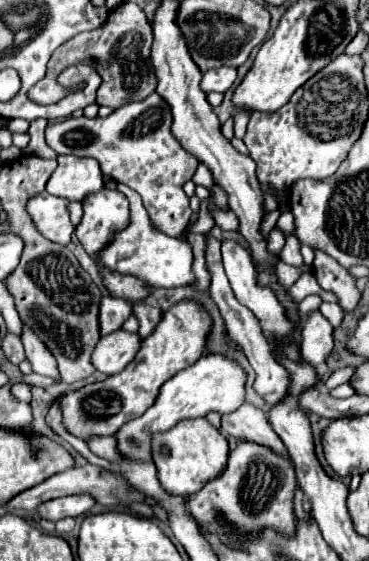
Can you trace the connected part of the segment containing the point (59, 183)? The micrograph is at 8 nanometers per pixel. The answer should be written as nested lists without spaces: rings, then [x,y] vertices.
[[[58,156],[58,168],[50,176],[46,192],[80,202],[84,196],[98,192],[102,186],[102,172],[94,158]]]

